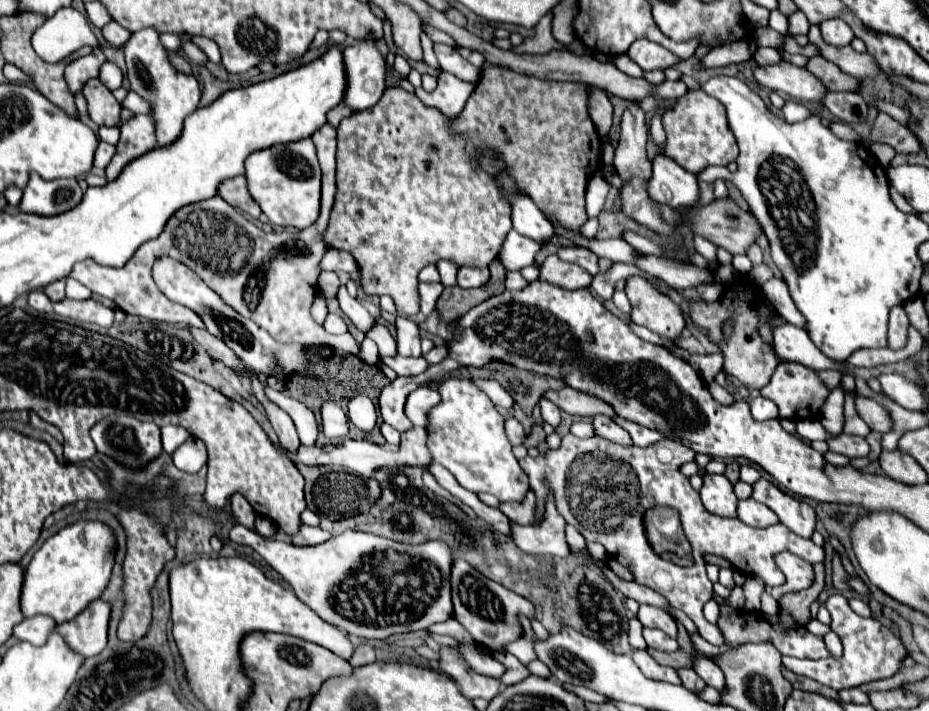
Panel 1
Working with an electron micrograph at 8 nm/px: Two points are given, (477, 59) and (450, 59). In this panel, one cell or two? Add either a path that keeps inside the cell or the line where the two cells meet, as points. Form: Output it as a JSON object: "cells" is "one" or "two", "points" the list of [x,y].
{"cells":"two","points":[[455,48],[455,51],[461,57],[467,59],[469,63],[472,63],[475,67],[482,68]]}

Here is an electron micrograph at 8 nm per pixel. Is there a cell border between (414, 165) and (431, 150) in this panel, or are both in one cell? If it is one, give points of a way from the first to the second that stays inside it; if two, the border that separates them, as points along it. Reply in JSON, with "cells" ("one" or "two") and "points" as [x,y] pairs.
{"cells":"one","points":[[416,161]]}

